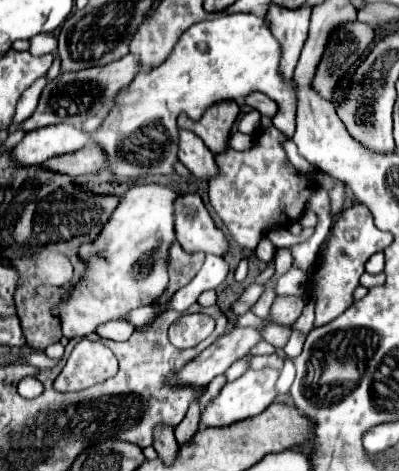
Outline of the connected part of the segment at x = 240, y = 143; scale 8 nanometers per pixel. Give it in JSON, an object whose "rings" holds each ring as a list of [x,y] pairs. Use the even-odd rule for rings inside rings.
{"rings":[[[235,132],[235,134],[229,138],[229,148],[235,148],[237,151],[249,150],[251,146],[253,146],[253,138],[247,136],[247,134]]]}

